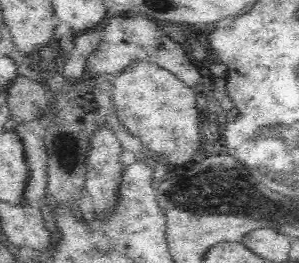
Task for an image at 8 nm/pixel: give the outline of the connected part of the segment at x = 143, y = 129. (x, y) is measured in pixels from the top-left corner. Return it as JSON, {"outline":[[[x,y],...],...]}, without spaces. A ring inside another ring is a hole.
{"outline":[[[145,59],[132,60],[110,88],[120,123],[141,140],[147,154],[162,154],[172,168],[183,170],[201,144],[195,91],[177,75]]]}

